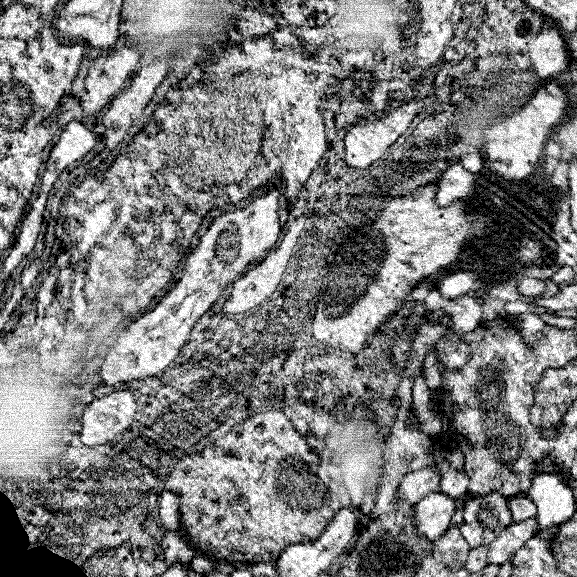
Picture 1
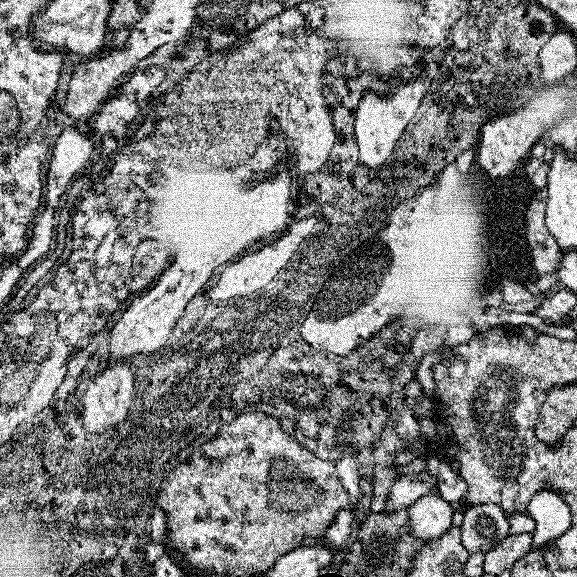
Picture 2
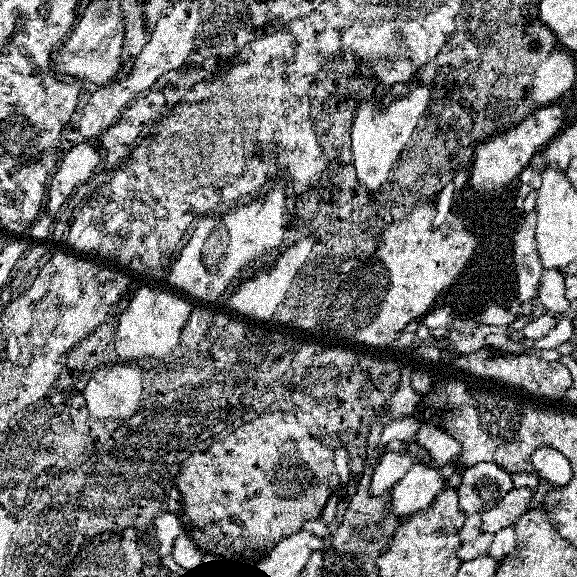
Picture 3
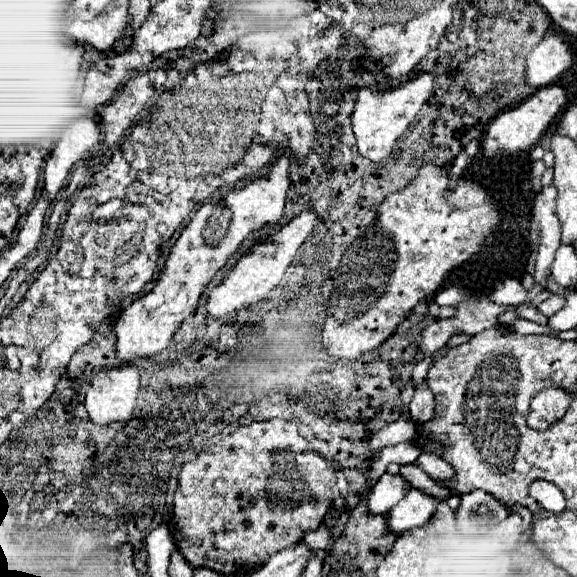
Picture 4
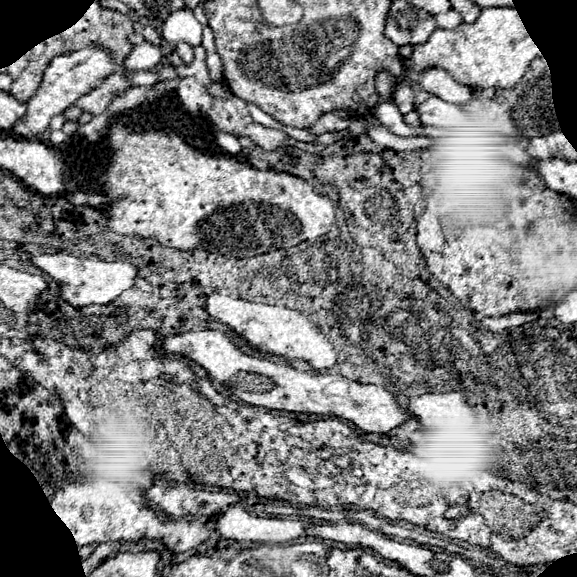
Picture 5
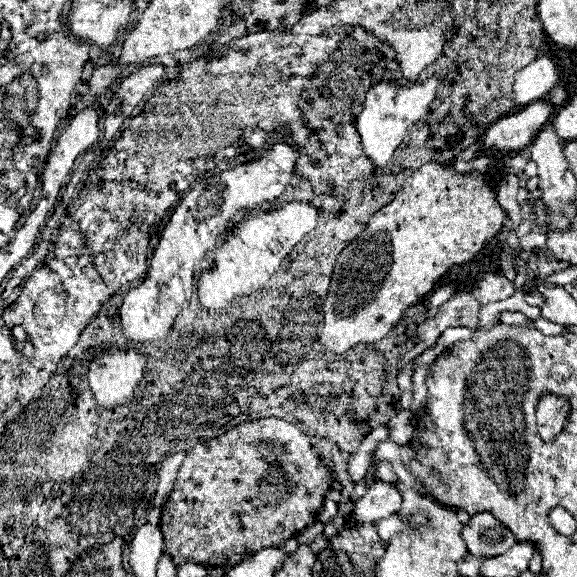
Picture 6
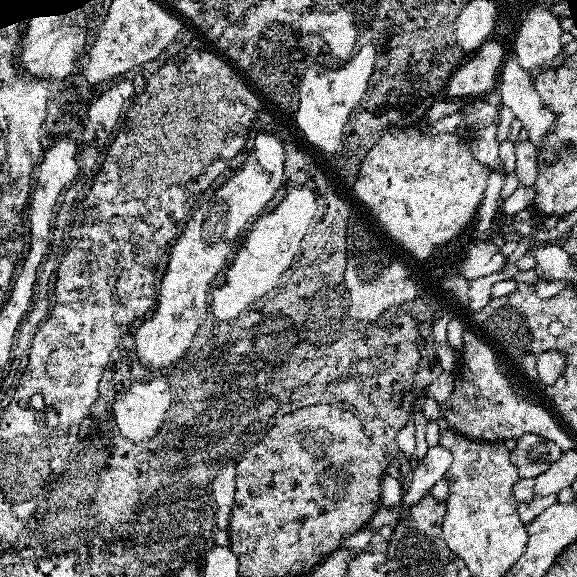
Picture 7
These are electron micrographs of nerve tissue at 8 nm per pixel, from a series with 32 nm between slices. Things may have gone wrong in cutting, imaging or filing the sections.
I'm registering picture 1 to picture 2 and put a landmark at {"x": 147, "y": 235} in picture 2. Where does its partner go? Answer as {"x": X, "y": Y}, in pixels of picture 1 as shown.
{"x": 145, "y": 246}

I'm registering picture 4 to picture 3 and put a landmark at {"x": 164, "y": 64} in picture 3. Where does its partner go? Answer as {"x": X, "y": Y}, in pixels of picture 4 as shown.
{"x": 166, "y": 43}

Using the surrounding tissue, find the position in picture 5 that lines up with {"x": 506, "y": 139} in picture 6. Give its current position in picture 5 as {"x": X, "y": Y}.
{"x": 43, "y": 167}

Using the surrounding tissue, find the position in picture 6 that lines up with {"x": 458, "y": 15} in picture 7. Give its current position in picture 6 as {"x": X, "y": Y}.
{"x": 518, "y": 71}

